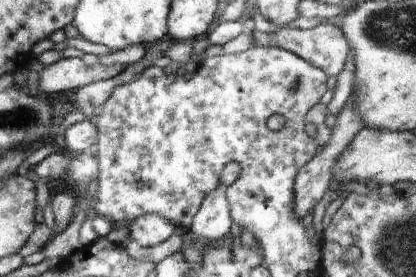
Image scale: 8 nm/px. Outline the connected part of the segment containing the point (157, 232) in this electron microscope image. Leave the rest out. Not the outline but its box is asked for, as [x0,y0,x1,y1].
[128,213,181,246]

